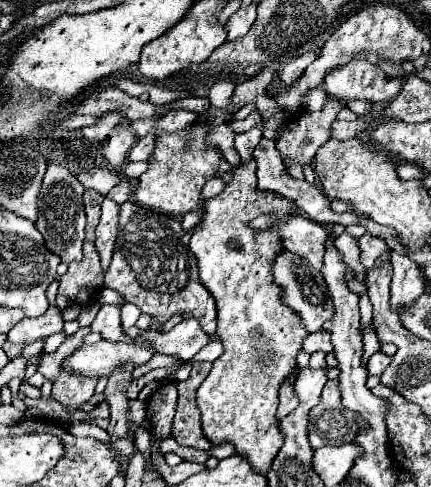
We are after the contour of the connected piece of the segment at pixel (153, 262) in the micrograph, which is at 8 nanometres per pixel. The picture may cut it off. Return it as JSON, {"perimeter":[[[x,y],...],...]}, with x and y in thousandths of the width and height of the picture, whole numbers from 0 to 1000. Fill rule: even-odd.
{"perimeter":[[[292,413],[278,421],[278,478],[265,507],[265,528],[255,540],[255,552],[241,561],[241,589],[255,589],[274,598],[297,622],[311,622],[329,634],[329,643],[353,647],[348,676],[371,676],[399,647],[427,647],[432,655],[450,651],[459,655],[473,684],[497,688],[501,684],[501,626],[487,610],[483,593],[464,585],[455,569],[455,536],[450,520],[436,507],[445,474],[427,474],[413,446],[390,446],[376,437],[362,437],[353,429],[325,425],[306,413]]]}

